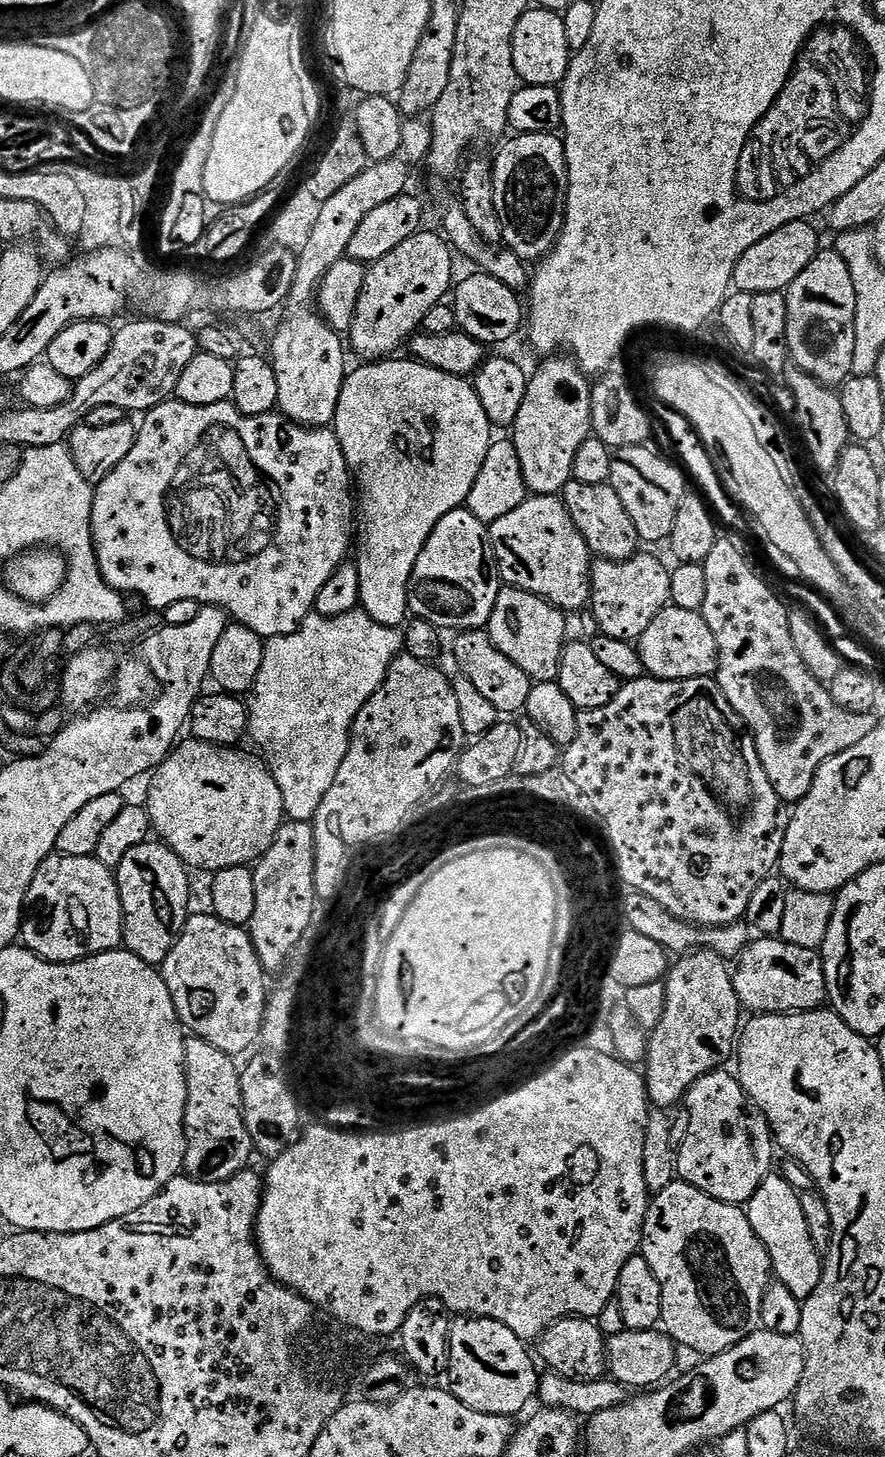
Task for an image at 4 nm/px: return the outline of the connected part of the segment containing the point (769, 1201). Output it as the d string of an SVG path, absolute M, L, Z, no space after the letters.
M769 1174L748 1201L746 1211L748 1221L771 1254L775 1279L784 1284L794 1298L802 1302L808 1300L810 1294L818 1290L818 1282L824 1273L824 1260L816 1239L810 1234L806 1214L802 1212L800 1192L792 1188L783 1175Z

